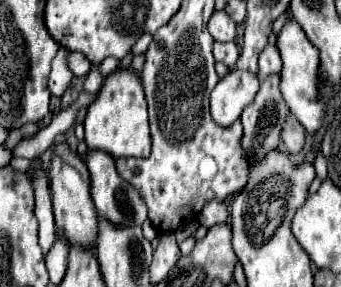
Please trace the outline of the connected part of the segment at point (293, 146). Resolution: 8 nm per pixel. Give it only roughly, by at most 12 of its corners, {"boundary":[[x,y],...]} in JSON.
{"boundary":[[296,118],[286,120],[284,150],[302,152],[306,130]]}

